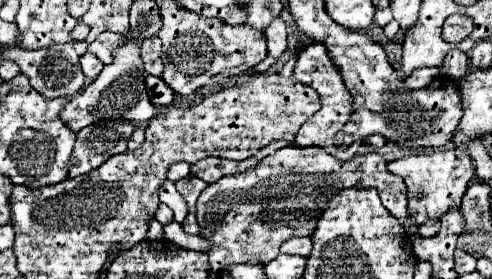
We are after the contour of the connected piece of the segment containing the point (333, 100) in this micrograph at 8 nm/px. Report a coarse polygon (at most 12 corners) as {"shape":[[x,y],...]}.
{"shape":[[324,43],[306,45],[294,77],[320,93],[322,107],[296,133],[340,161],[362,141],[336,145],[354,99]]}

